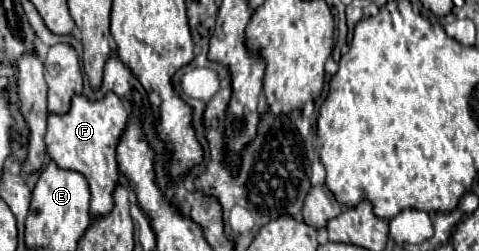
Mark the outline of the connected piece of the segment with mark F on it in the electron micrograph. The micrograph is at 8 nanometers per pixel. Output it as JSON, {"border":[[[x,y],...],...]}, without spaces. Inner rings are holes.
{"border":[[[109,92],[101,100],[89,100],[83,94],[75,94],[71,98],[71,108],[65,114],[49,114],[47,118],[47,154],[57,162],[59,168],[81,172],[91,188],[91,216],[105,216],[113,208],[113,190],[119,182],[125,182],[119,174],[115,148],[127,126],[129,110],[125,102]]]}

